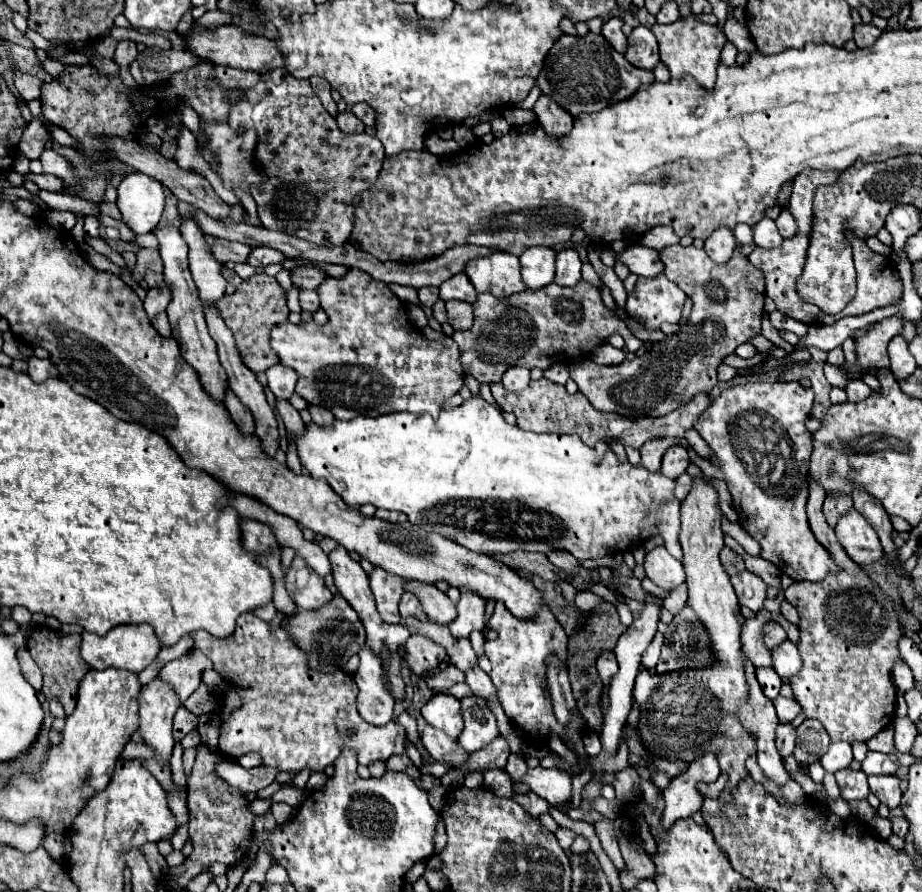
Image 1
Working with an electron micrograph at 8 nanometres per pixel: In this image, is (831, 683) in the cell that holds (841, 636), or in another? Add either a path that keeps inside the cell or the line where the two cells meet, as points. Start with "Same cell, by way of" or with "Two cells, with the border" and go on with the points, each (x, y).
Same cell, by way of (838, 660)

